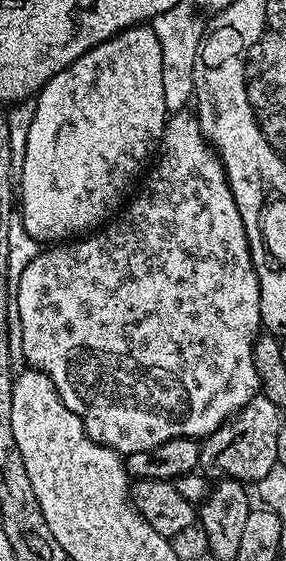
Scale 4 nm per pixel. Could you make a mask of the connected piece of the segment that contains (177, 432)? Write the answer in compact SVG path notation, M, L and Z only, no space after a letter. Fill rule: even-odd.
M188 109L169 114L164 125L159 155L155 160L156 168L154 163L143 180L144 188L142 183L135 192L136 200L134 195L131 202L119 212L120 220L117 223L109 222L103 229L79 241L72 241L67 245L52 245L41 250L22 272L17 291L19 316L22 319L22 349L27 366L41 371L54 385L66 409L80 418L84 432L92 440L120 452L124 457L142 449L154 449L159 443L165 443L174 437L203 440L204 436L214 433L226 420L245 407L260 390L258 369L254 369L252 352L256 339L262 334L260 282L252 264L246 229L242 225L234 193L228 184L224 164L200 131L200 120Z

